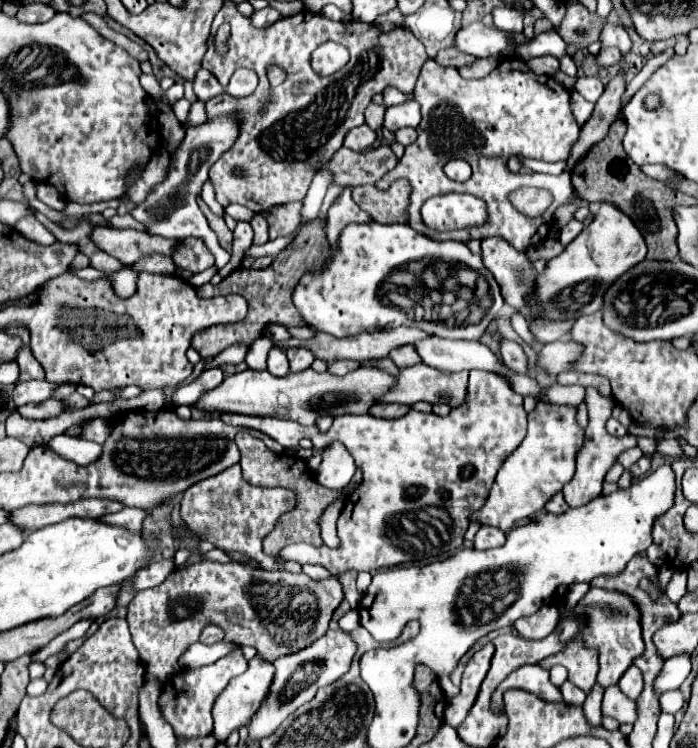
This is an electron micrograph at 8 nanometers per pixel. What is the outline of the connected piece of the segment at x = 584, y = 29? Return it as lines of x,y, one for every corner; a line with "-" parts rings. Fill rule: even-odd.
581,2
567,4
567,14
555,30
567,44
589,46
603,28
603,20
599,20
597,12
589,12

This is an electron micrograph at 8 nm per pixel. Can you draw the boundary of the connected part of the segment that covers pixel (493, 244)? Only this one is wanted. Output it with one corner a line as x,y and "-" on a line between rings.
497,236
485,238
481,242
481,252
483,264
499,282
505,302
517,310
525,310
523,298
529,294
535,280
535,270
527,256

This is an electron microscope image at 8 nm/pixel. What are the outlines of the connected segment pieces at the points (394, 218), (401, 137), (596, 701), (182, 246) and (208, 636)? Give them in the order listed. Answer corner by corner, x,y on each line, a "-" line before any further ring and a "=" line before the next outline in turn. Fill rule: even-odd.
397,180
387,192
377,190
375,186
363,186
353,190
353,198
363,212
371,216
371,220
379,224
393,224
393,222
407,222
405,208
409,200
411,186
405,180
=
405,127
395,132
396,141
403,146
408,146
417,139
417,131
411,127
=
599,684
593,686
593,690
587,694
587,700
583,704
583,714
587,716
587,724
591,724
593,728
601,726
601,698
603,698
603,688
=
183,238
175,250
173,250
173,264
179,270
189,270
191,274
203,272
205,268
215,264
215,258
211,254
211,250
205,246
203,240
199,238
=
209,624
209,626
207,626
203,632
201,632
199,640
201,640
201,642
205,642
205,644
215,644
215,642
223,640
223,636
225,636
225,632
223,632
219,626

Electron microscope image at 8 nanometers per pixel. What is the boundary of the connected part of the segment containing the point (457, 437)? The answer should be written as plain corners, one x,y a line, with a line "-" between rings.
471,370
469,372
469,388
465,402
457,408
451,408
447,416
437,414
425,414
411,410
399,420
381,420
373,418
369,414
347,414
333,420
333,426
327,434
319,434
315,426
299,426
295,422
279,420
279,418
253,418
243,414
221,414
221,420
231,426
241,428
253,428
267,436
271,436
275,442
279,442
283,448
295,448
299,446
302,438
309,438
314,448
322,451
331,440
341,440
349,452
353,454
357,466
363,468
363,482
361,486
347,498
347,504
337,520
337,534
339,534
339,548
327,548
327,546
311,546
311,544
291,544
283,548
281,556
287,560
295,560
299,564
319,564
327,568
331,574
343,574
347,570
377,570
377,568
389,568
395,564
407,564
413,560
413,554
405,552
403,548
395,546
385,532
385,524
395,514
405,512
417,512
425,506
443,506
451,516
451,532
455,548
461,546
463,534
469,526
469,514
479,510
483,502
487,500
487,494
491,490
491,484
495,480
497,470
505,462
505,458
523,442
525,430
527,430
527,412
523,410
523,396
517,392
511,392
507,388
507,380
499,380
495,372
483,372
483,370

